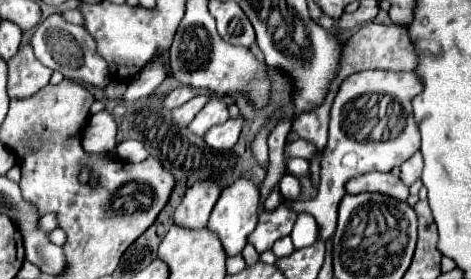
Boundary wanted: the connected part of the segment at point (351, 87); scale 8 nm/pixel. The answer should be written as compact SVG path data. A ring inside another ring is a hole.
M362 71L350 75L332 105L330 119L330 139L322 155L322 179L318 195L310 201L287 200L288 207L296 213L310 213L318 223L318 239L328 241L336 229L336 211L342 199L344 183L350 177L364 175L370 171L390 171L402 165L420 149L420 133L412 113L412 99L422 93L422 79L414 75L416 71ZM378 123L386 123L382 129Z

